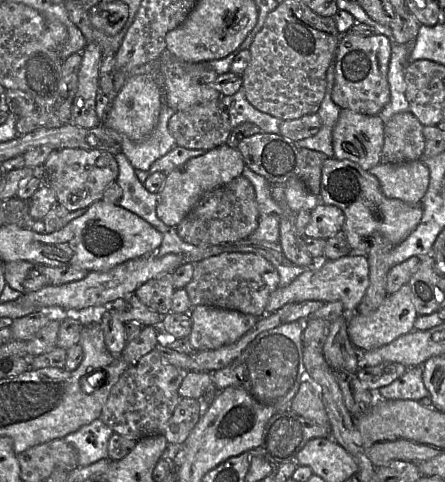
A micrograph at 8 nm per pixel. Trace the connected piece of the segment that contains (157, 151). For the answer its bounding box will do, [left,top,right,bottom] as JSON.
[106,91,177,171]

